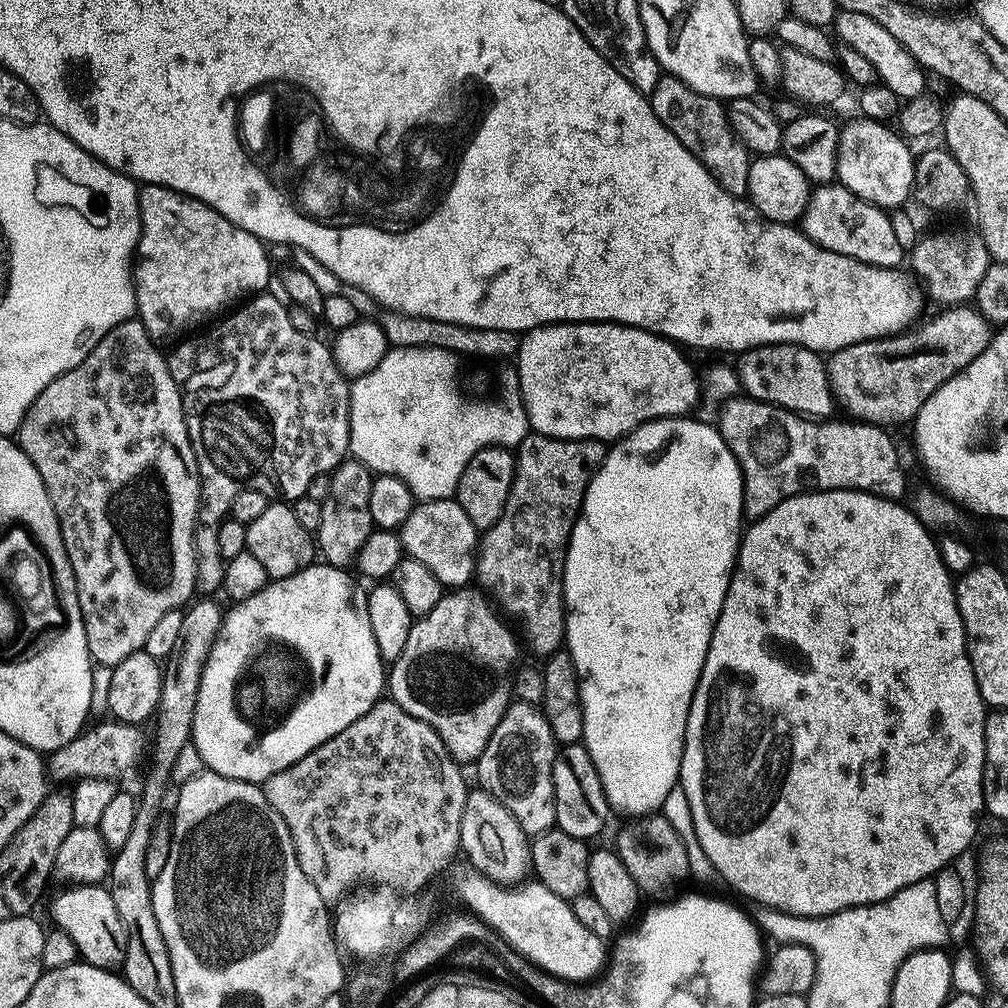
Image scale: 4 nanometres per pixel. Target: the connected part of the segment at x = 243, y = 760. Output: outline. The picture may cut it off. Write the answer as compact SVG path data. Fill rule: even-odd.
M313 562L292 576L272 580L265 588L258 590L258 594L233 603L232 609L223 613L220 632L217 633L212 649L204 660L204 666L200 669L200 689L192 723L191 743L195 744L198 754L204 759L205 769L222 774L226 778L260 784L278 774L278 770L286 770L294 762L298 762L298 758L310 754L310 750L314 750L322 742L334 738L334 734L346 730L350 722L362 718L362 714L366 714L366 710L370 710L376 705L376 701L381 699L383 692L380 691L383 688L385 691L386 688L386 665L378 654L378 642L374 642L368 598L365 589L352 588L352 580L346 573L344 568L333 568L327 562Z

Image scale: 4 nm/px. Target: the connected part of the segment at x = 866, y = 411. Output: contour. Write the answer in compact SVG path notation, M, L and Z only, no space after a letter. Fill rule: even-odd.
M952 306L940 316L940 329L928 324L921 332L909 331L907 334L885 338L883 340L863 340L840 348L827 357L828 385L832 391L832 399L837 405L845 408L853 421L889 426L888 424L904 424L915 421L918 410L948 381L949 376L958 374L975 356L982 354L994 335L988 321L980 317L980 313L972 306Z

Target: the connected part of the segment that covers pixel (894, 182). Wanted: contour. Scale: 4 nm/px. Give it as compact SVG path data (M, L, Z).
M855 118L848 125L840 128L840 141L838 142L838 154L836 155L836 175L839 183L849 188L858 198L862 198L871 204L885 210L893 210L901 207L912 194L912 182L914 176L914 152L908 149L908 144L896 132L887 128L888 124L879 120L867 118Z

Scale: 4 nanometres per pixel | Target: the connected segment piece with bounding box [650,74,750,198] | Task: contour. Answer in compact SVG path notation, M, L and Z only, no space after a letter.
M667 74L661 75L660 80L650 99L654 114L706 166L706 170L732 196L741 198L748 195L748 165L750 163L750 153L744 147L744 143L737 138L728 126L728 115L726 108L721 101L713 96L703 96L700 92L695 92L690 86L686 86L676 76Z

